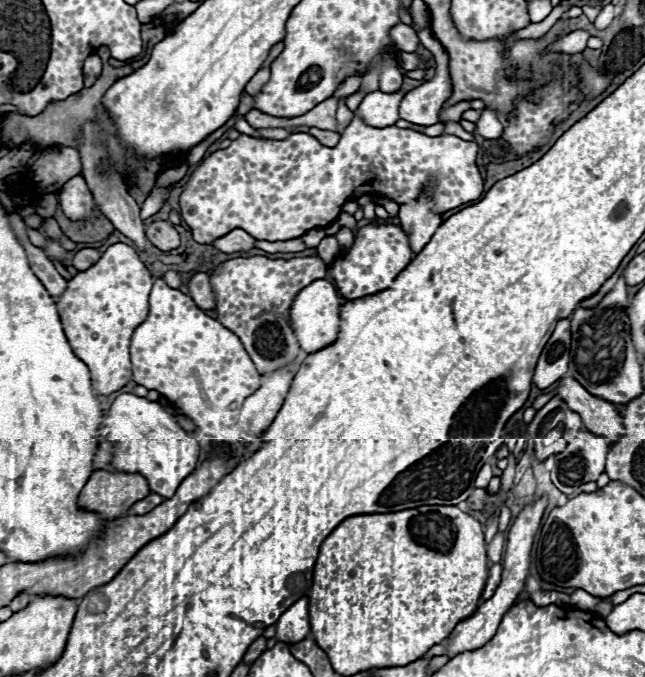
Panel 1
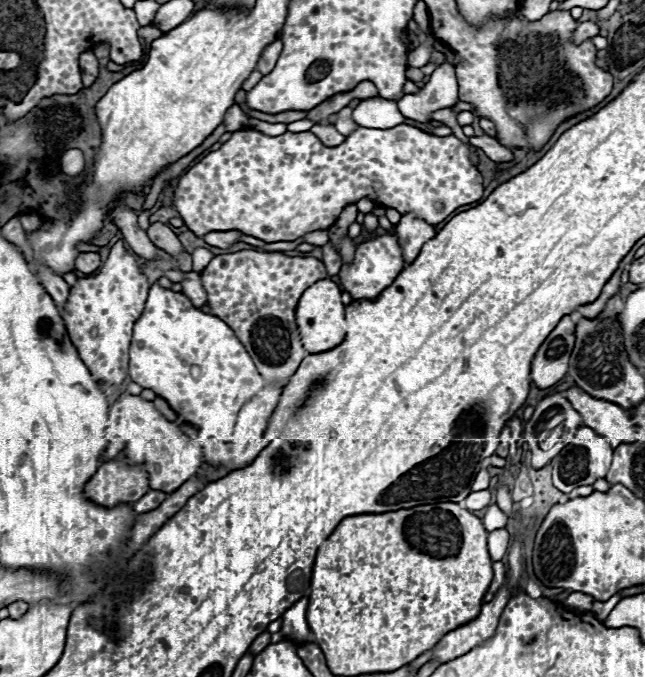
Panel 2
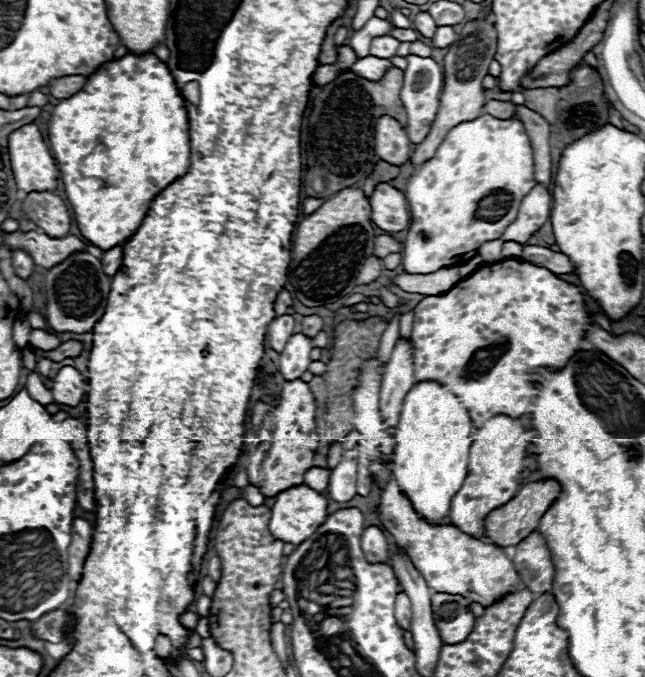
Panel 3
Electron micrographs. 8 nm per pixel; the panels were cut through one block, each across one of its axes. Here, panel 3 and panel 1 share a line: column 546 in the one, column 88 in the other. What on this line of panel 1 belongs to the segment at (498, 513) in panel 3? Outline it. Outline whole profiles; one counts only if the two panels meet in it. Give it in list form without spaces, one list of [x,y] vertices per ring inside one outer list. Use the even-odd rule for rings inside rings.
[[[96,470],[82,488],[78,504],[80,508],[114,520],[136,504],[136,500],[142,500],[148,494],[150,488],[142,474]]]

